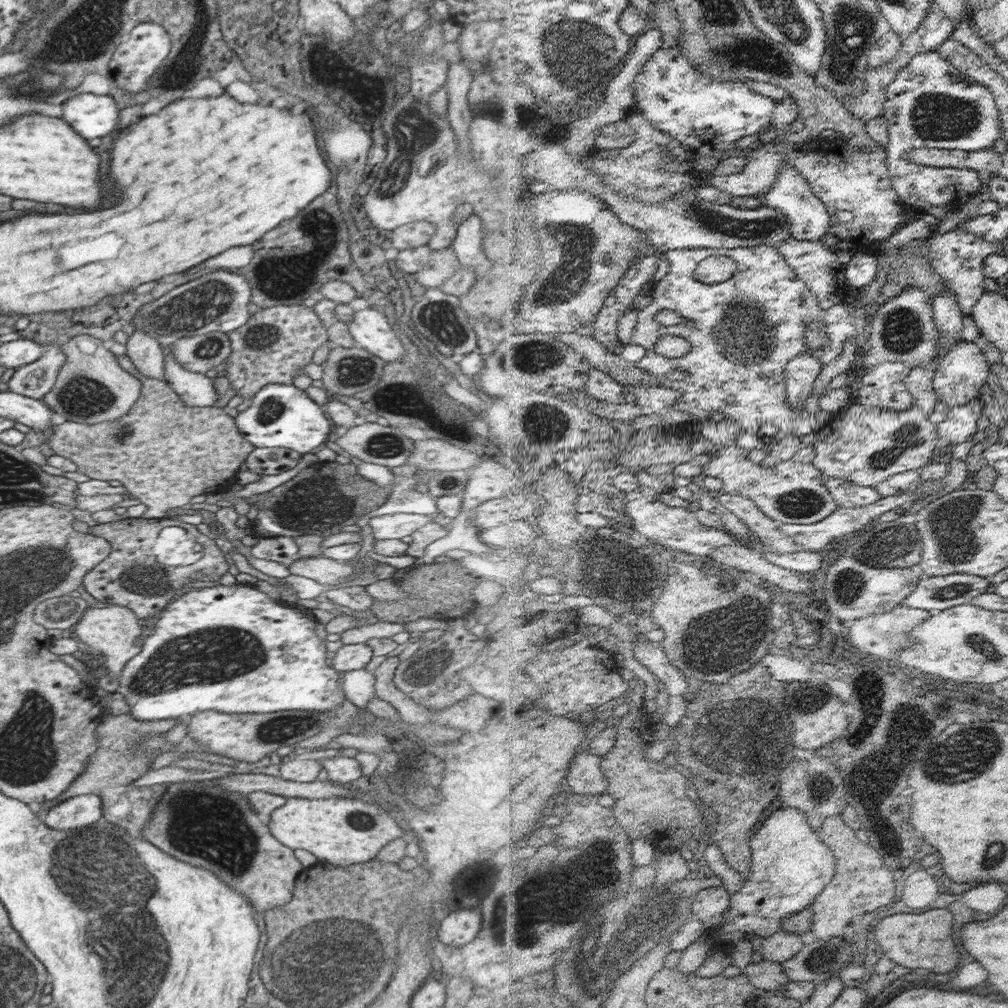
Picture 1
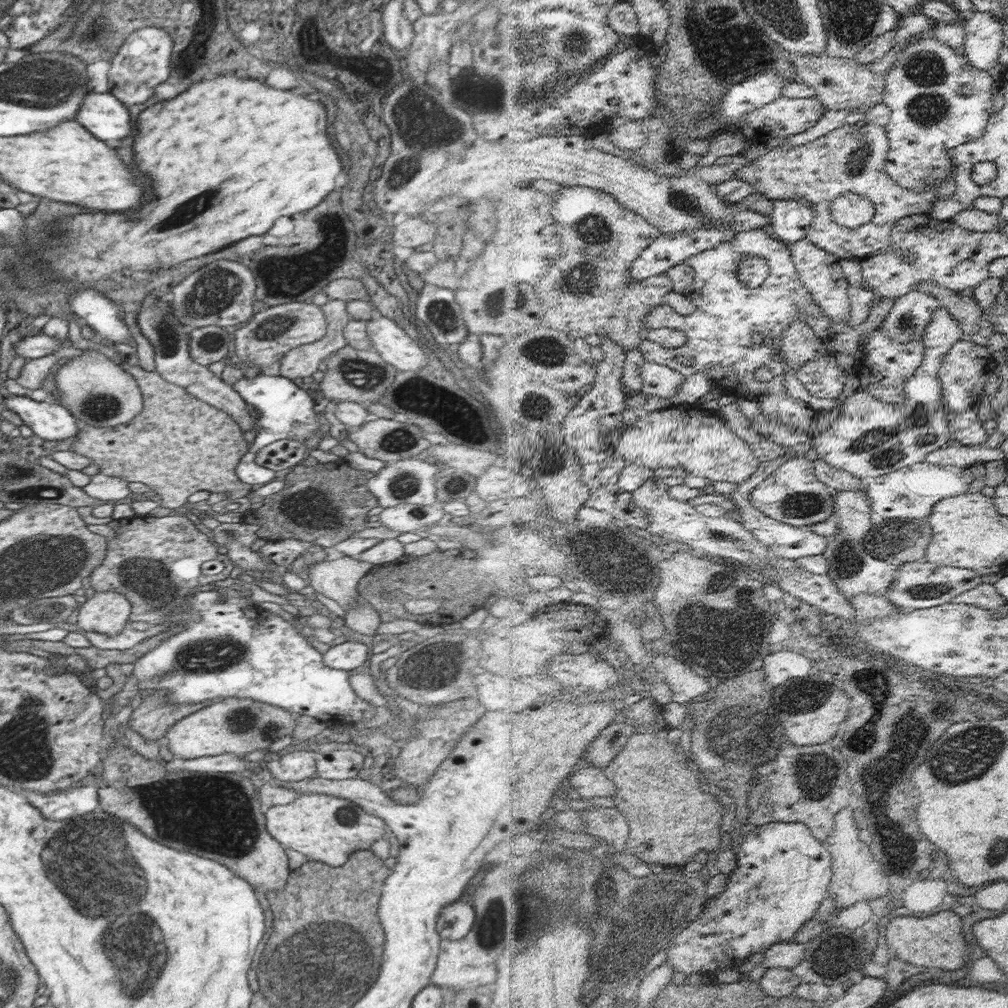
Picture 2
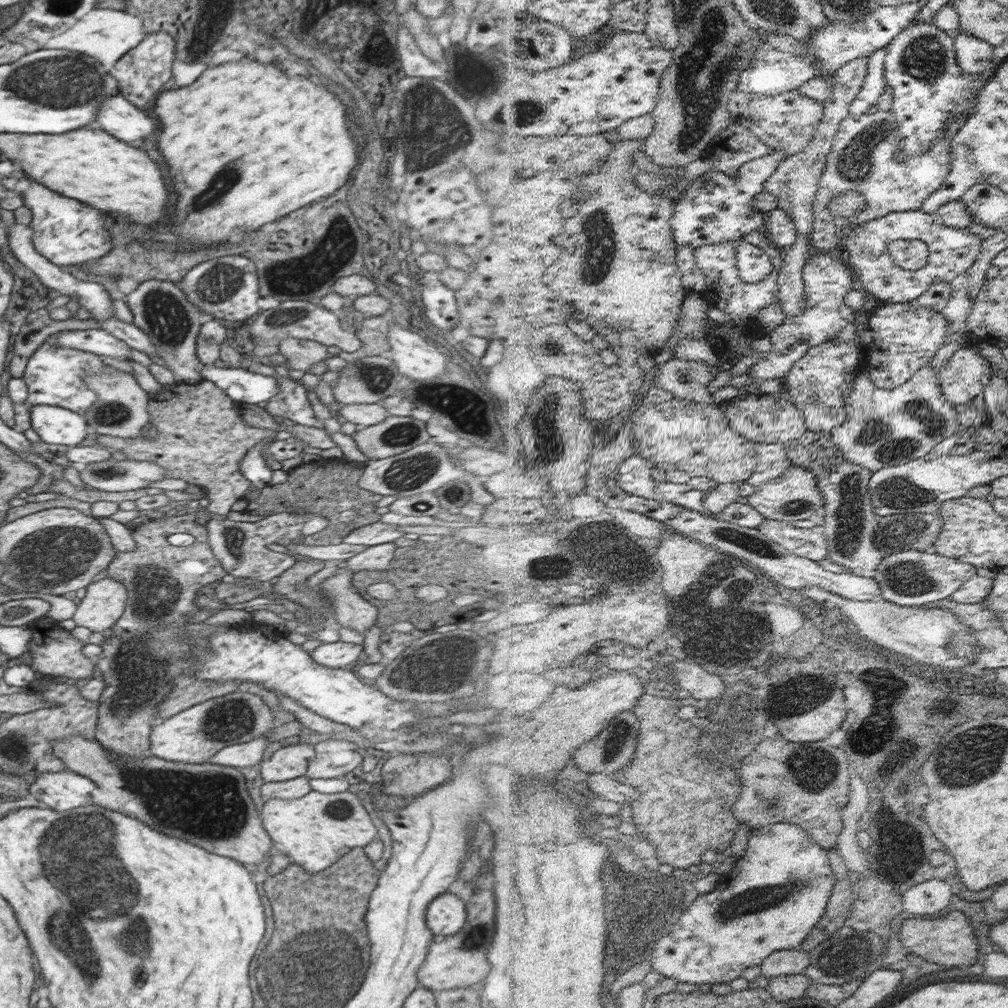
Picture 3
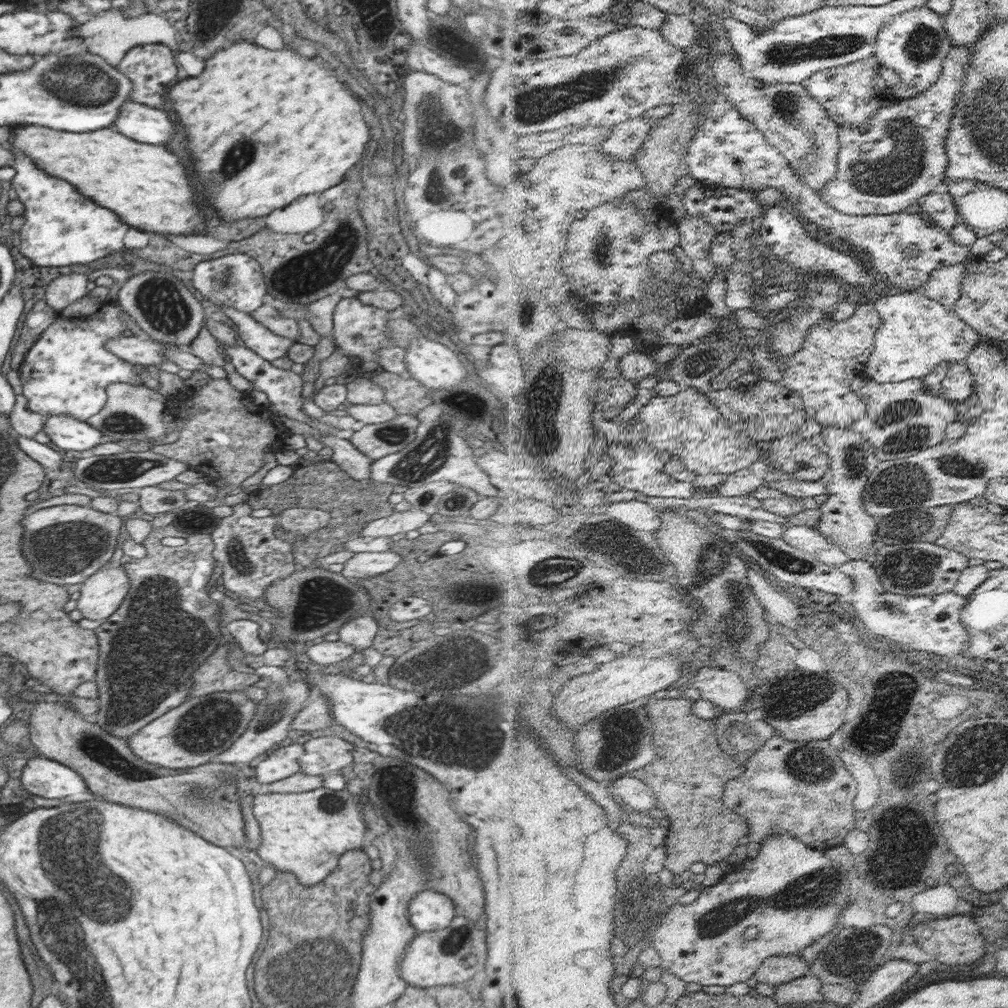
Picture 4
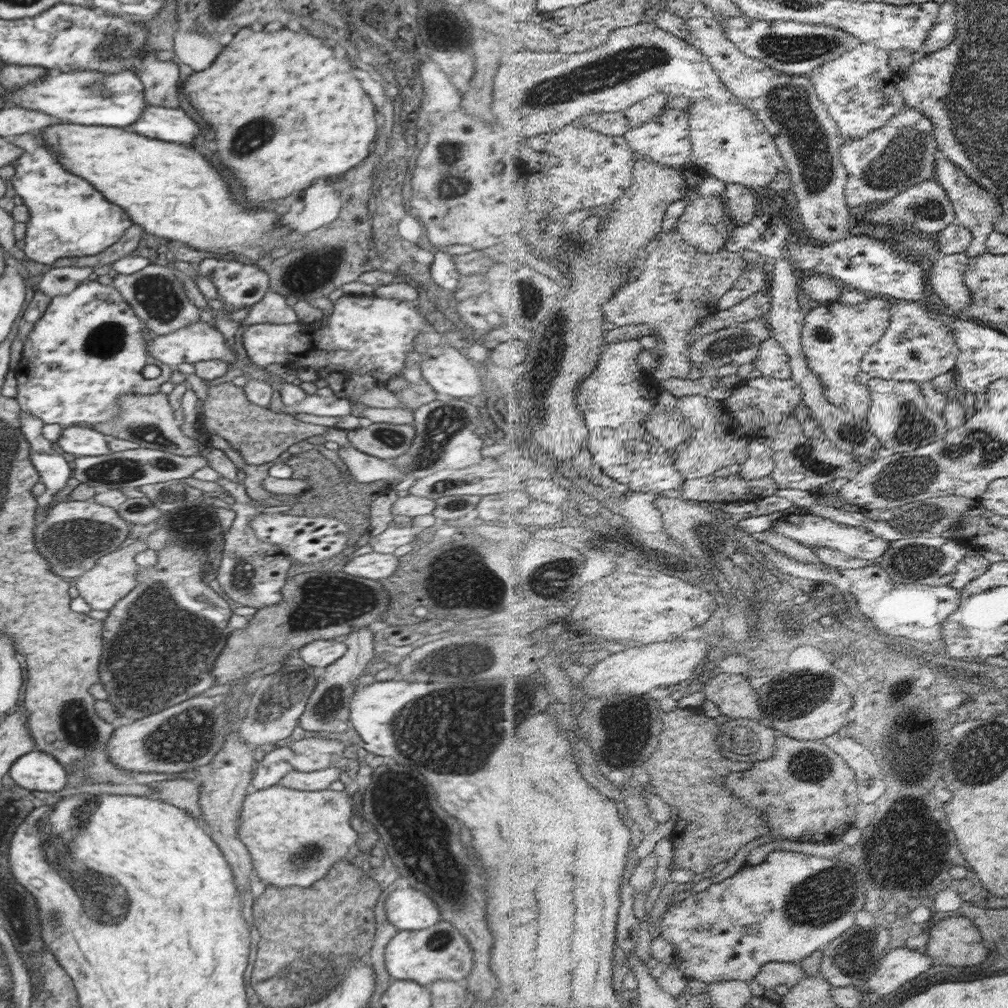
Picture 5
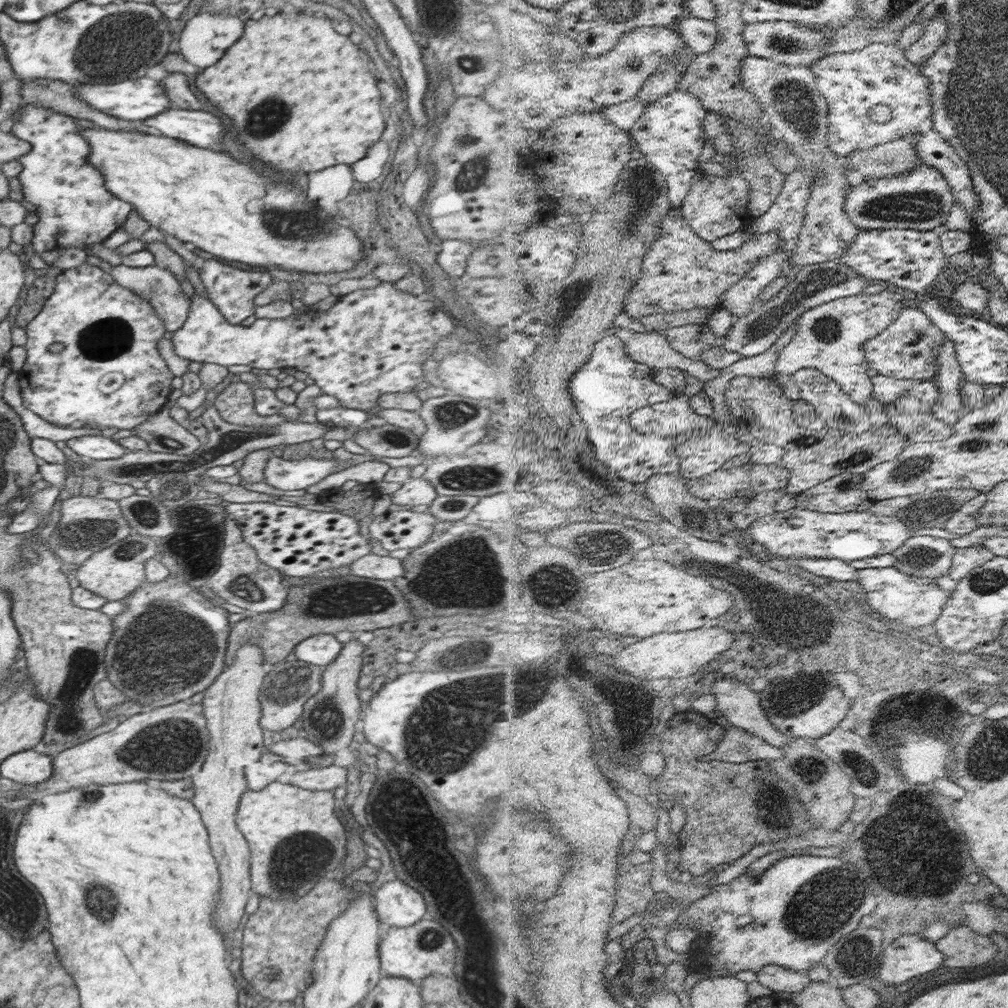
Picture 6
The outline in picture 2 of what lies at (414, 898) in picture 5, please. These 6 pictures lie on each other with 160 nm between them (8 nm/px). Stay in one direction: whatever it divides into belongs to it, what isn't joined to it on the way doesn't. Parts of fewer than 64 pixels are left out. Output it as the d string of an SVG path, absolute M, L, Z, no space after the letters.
M464 898L441 909L435 925L442 939L460 940L471 931L470 928L472 928L475 923L474 918L476 918L476 913L470 902L464 904L462 900L464 900Z

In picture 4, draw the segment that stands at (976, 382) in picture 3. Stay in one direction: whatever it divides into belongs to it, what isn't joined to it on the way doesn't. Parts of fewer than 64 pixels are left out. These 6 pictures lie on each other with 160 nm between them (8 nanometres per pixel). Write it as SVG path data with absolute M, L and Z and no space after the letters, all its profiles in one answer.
M964 361L953 362L942 382L942 392L958 406L965 408L973 403L974 377Z

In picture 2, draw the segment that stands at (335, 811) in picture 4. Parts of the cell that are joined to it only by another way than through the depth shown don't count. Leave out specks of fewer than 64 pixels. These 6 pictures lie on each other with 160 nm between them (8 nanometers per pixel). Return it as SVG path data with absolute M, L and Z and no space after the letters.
M303 793L284 806L266 810L266 828L285 848L292 848L308 856L310 861L333 867L346 864L348 857L358 850L368 850L380 838L386 837L384 820L368 814L361 806L338 796Z

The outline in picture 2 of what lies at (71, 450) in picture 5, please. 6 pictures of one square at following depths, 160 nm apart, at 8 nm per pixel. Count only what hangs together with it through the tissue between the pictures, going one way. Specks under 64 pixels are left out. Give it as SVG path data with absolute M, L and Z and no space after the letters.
M10 395L3 400L4 406L15 412L23 424L29 426L35 436L52 442L59 442L76 436L81 423L74 418L66 406L58 402L36 401L28 396Z

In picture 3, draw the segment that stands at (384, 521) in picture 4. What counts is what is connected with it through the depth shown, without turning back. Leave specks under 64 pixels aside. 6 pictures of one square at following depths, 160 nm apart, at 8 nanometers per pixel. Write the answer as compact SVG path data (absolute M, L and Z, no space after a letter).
M377 521L347 532L344 542L348 544L360 544L364 548L394 542L394 540L398 540L398 538L404 535L402 531L398 530L399 527L401 526Z

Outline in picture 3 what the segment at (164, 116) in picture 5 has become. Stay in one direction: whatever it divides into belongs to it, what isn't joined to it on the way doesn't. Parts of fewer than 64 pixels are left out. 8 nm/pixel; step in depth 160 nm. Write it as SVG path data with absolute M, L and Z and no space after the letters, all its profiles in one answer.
M120 94L100 104L92 126L124 142L142 140L156 130L156 122Z

